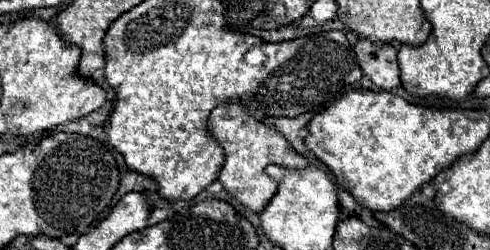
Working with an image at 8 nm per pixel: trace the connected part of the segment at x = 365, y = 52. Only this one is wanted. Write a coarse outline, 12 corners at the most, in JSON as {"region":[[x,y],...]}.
{"region":[[355,43],[357,63],[383,91],[401,85],[391,43]]}

